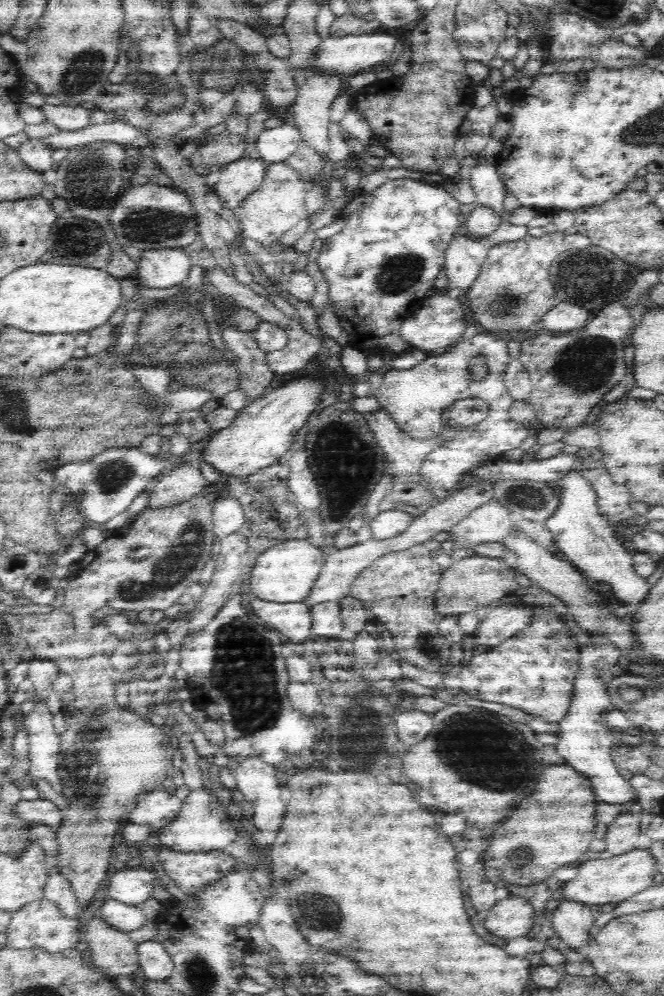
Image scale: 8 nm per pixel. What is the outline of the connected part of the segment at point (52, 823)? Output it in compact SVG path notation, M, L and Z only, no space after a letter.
M41 797L40 799L27 802L21 800L16 806L16 817L24 819L28 823L40 823L50 826L54 832L58 832L65 821L62 810L53 804L51 800Z

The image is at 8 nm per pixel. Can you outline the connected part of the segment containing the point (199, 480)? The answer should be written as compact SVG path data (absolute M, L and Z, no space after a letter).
M188 459L183 460L170 475L154 485L149 506L180 504L202 494L207 484L199 466Z

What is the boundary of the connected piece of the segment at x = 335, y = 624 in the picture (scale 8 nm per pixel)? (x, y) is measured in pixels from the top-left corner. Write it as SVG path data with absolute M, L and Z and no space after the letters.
M322 602L310 609L310 632L320 638L340 638L352 640L354 634L346 634L342 624L340 605L338 602Z

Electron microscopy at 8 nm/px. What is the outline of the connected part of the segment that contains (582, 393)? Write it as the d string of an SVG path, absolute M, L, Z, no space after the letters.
M622 296L599 310L589 324L578 331L562 335L541 331L537 337L521 342L520 360L532 387L526 403L542 428L557 428L566 434L584 425L593 408L622 382L627 371L625 340L631 326L630 313Z

